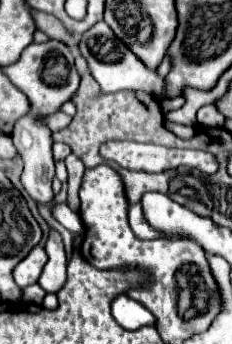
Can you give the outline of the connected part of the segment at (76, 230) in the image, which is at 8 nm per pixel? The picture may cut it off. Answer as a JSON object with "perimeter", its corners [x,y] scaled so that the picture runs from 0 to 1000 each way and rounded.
{"perimeter":[[[254,590],[224,610],[237,637],[323,683],[358,683],[362,654],[341,619],[310,613],[289,593]]]}

